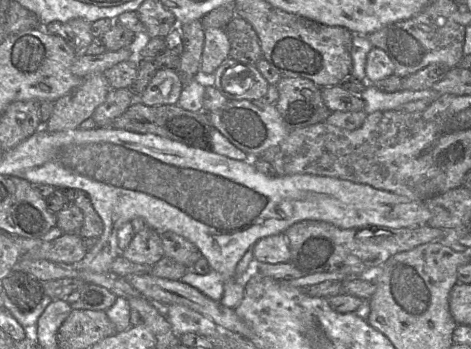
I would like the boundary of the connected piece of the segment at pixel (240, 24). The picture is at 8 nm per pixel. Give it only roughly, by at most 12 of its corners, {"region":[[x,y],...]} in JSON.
{"region":[[234,16],[225,31],[229,58],[256,64],[260,40],[249,22]]}

